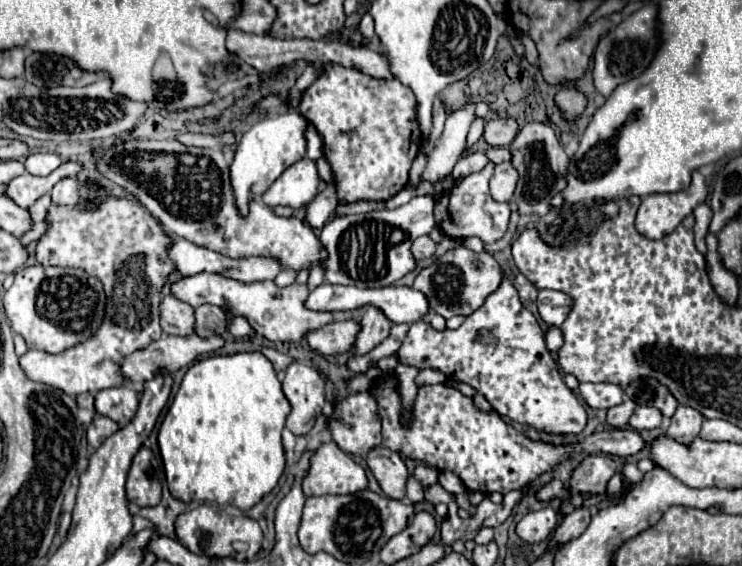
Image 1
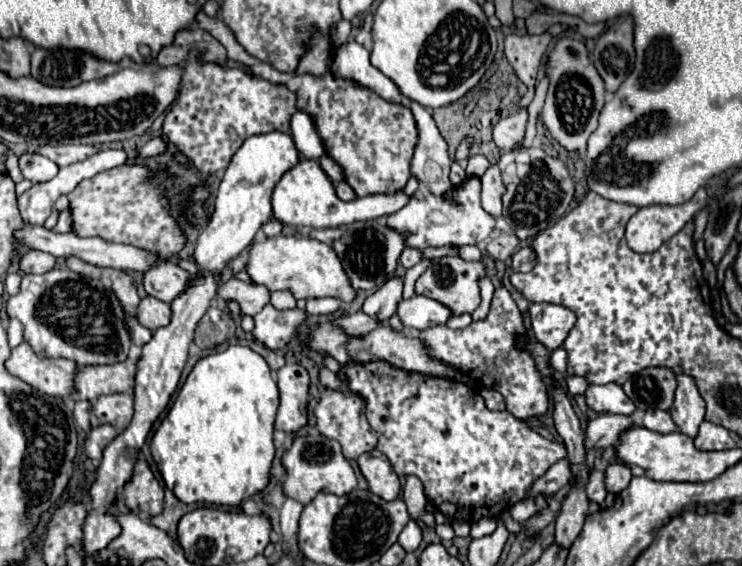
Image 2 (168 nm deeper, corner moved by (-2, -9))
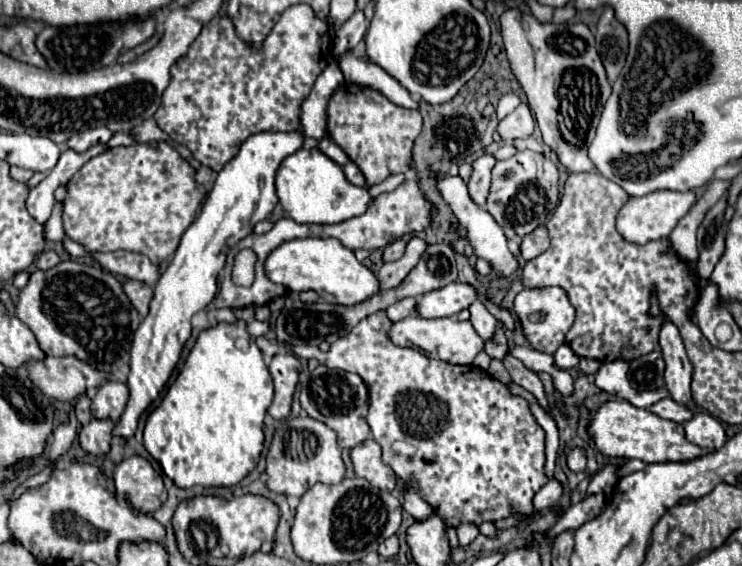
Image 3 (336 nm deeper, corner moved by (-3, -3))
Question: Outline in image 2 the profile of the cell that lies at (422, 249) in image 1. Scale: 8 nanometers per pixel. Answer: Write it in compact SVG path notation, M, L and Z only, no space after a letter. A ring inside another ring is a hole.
M405 248L405 250L401 252L399 264L401 264L403 268L411 268L411 266L415 266L419 260L421 260L421 252L419 252L419 250L415 250L415 248Z

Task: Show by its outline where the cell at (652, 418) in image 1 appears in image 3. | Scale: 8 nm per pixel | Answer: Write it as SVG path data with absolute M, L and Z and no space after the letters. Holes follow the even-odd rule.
M662 398L660 402L656 402L652 408L650 408L656 416L660 418L666 418L666 420L672 420L672 422L688 422L692 418L692 410L674 402L672 398Z

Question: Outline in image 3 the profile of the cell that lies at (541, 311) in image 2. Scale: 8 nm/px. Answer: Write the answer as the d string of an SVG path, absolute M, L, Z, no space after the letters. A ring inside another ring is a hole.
M558 286L532 288L532 290L524 288L514 300L514 312L518 314L518 320L528 344L534 350L544 352L544 354L554 354L556 348L564 344L564 336L572 328L572 322L574 322L574 308L568 296L564 294L564 290L560 290Z

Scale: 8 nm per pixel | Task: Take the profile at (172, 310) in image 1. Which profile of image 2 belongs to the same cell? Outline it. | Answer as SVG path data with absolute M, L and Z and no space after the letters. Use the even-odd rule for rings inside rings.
M143 296L137 308L137 320L149 330L157 330L161 326L167 326L171 320L171 310L165 302L153 298L153 296Z

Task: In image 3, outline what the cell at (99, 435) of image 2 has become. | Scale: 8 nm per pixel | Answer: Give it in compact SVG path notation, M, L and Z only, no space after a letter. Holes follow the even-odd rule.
M92 418L90 424L82 426L78 438L80 438L80 446L88 452L88 454L96 454L102 456L110 450L110 440L112 440L112 428L114 422L112 420L96 420Z

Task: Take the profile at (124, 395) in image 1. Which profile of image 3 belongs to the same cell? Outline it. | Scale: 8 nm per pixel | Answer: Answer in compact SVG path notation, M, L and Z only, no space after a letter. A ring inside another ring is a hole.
M106 382L98 388L92 400L92 414L97 419L110 418L118 422L128 402L128 386L122 382Z

